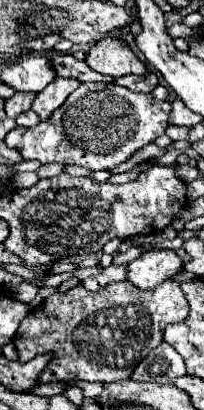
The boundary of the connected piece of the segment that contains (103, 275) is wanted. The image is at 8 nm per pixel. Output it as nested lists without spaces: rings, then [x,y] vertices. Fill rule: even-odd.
[[[111,264],[111,266],[103,268],[99,274],[91,276],[91,278],[85,278],[83,286],[95,292],[95,290],[107,286],[109,282],[121,282],[121,280],[127,280],[127,264],[121,264],[121,266]]]

